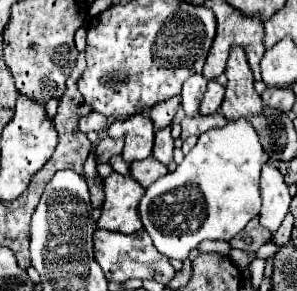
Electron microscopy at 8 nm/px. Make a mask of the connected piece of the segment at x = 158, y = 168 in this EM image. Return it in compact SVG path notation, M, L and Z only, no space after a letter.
M154 157L142 159L142 161L134 161L130 163L130 175L142 185L142 187L150 187L158 177L166 175L168 169L166 165L162 165L160 161L156 161Z

